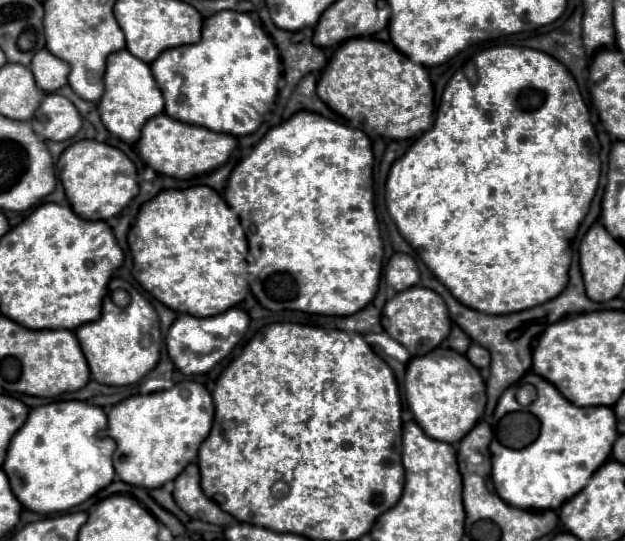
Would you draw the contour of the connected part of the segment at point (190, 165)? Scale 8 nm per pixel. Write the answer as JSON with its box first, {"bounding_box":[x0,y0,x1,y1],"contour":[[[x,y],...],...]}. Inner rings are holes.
{"bounding_box":[136,112,236,180],"contour":[[[164,112],[158,114],[156,118],[150,118],[144,124],[142,136],[136,144],[136,150],[138,150],[140,158],[154,172],[164,174],[164,176],[172,176],[172,178],[178,178],[178,180],[216,170],[218,166],[222,166],[228,160],[228,156],[234,148],[236,148],[236,138],[234,136],[218,134],[218,132],[212,132],[212,130],[202,128],[202,126],[192,126],[192,124],[178,122]]]}

